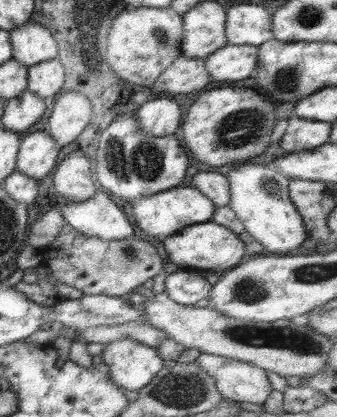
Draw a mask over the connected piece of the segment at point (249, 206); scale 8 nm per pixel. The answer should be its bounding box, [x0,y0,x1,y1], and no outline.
[228,164,310,252]

